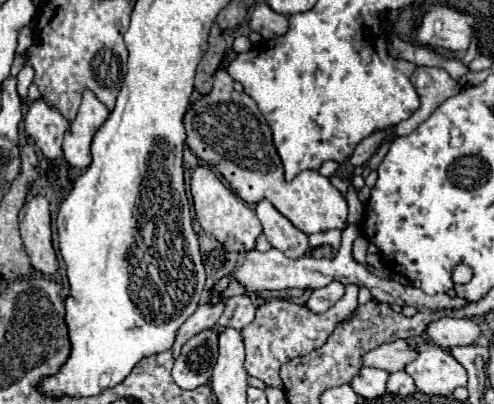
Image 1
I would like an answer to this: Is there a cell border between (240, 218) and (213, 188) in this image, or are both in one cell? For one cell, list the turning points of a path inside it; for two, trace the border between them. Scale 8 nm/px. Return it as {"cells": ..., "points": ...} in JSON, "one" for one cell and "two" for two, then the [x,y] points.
{"cells":"one","points":[[235,205]]}

